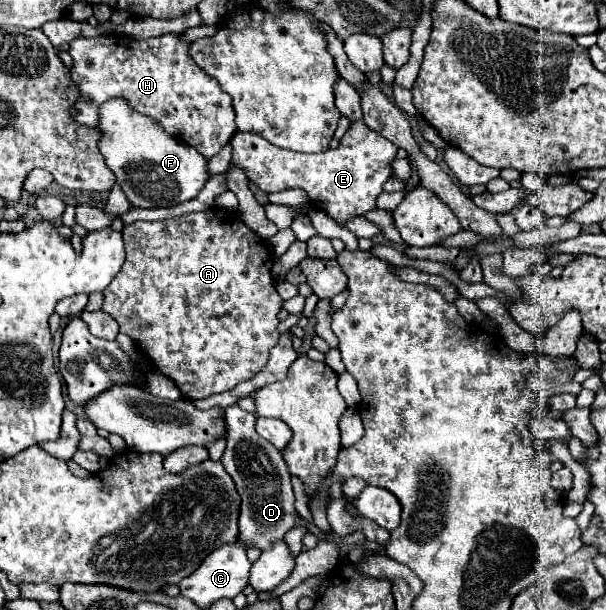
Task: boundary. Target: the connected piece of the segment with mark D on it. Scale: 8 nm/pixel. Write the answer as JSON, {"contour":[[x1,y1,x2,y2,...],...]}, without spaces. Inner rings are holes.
{"contour":[[227,407,225,409,225,451,221,457,221,463,225,467,225,471,231,475,235,489,241,497,241,507,239,507,239,535,237,535,237,543,243,545,243,549,255,547,259,551,267,551,273,547,275,541,281,541,283,535,293,529,293,527,305,527,305,519,299,517,299,513,295,511,295,493,291,487,291,475,285,467,285,461,281,457,281,453,271,445,265,443,265,439,261,439,255,431,255,415,247,413,243,409,235,407]]}

